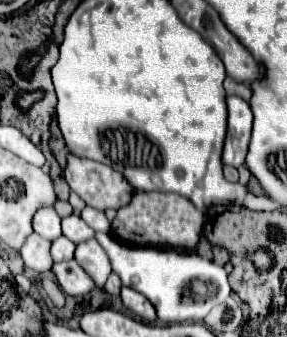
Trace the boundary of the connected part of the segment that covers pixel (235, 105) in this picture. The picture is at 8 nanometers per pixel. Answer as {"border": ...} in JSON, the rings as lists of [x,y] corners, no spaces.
{"border":[[[228,97],[228,133],[224,139],[222,163],[240,167],[246,161],[248,141],[252,131],[252,111],[248,101],[240,97]]]}

